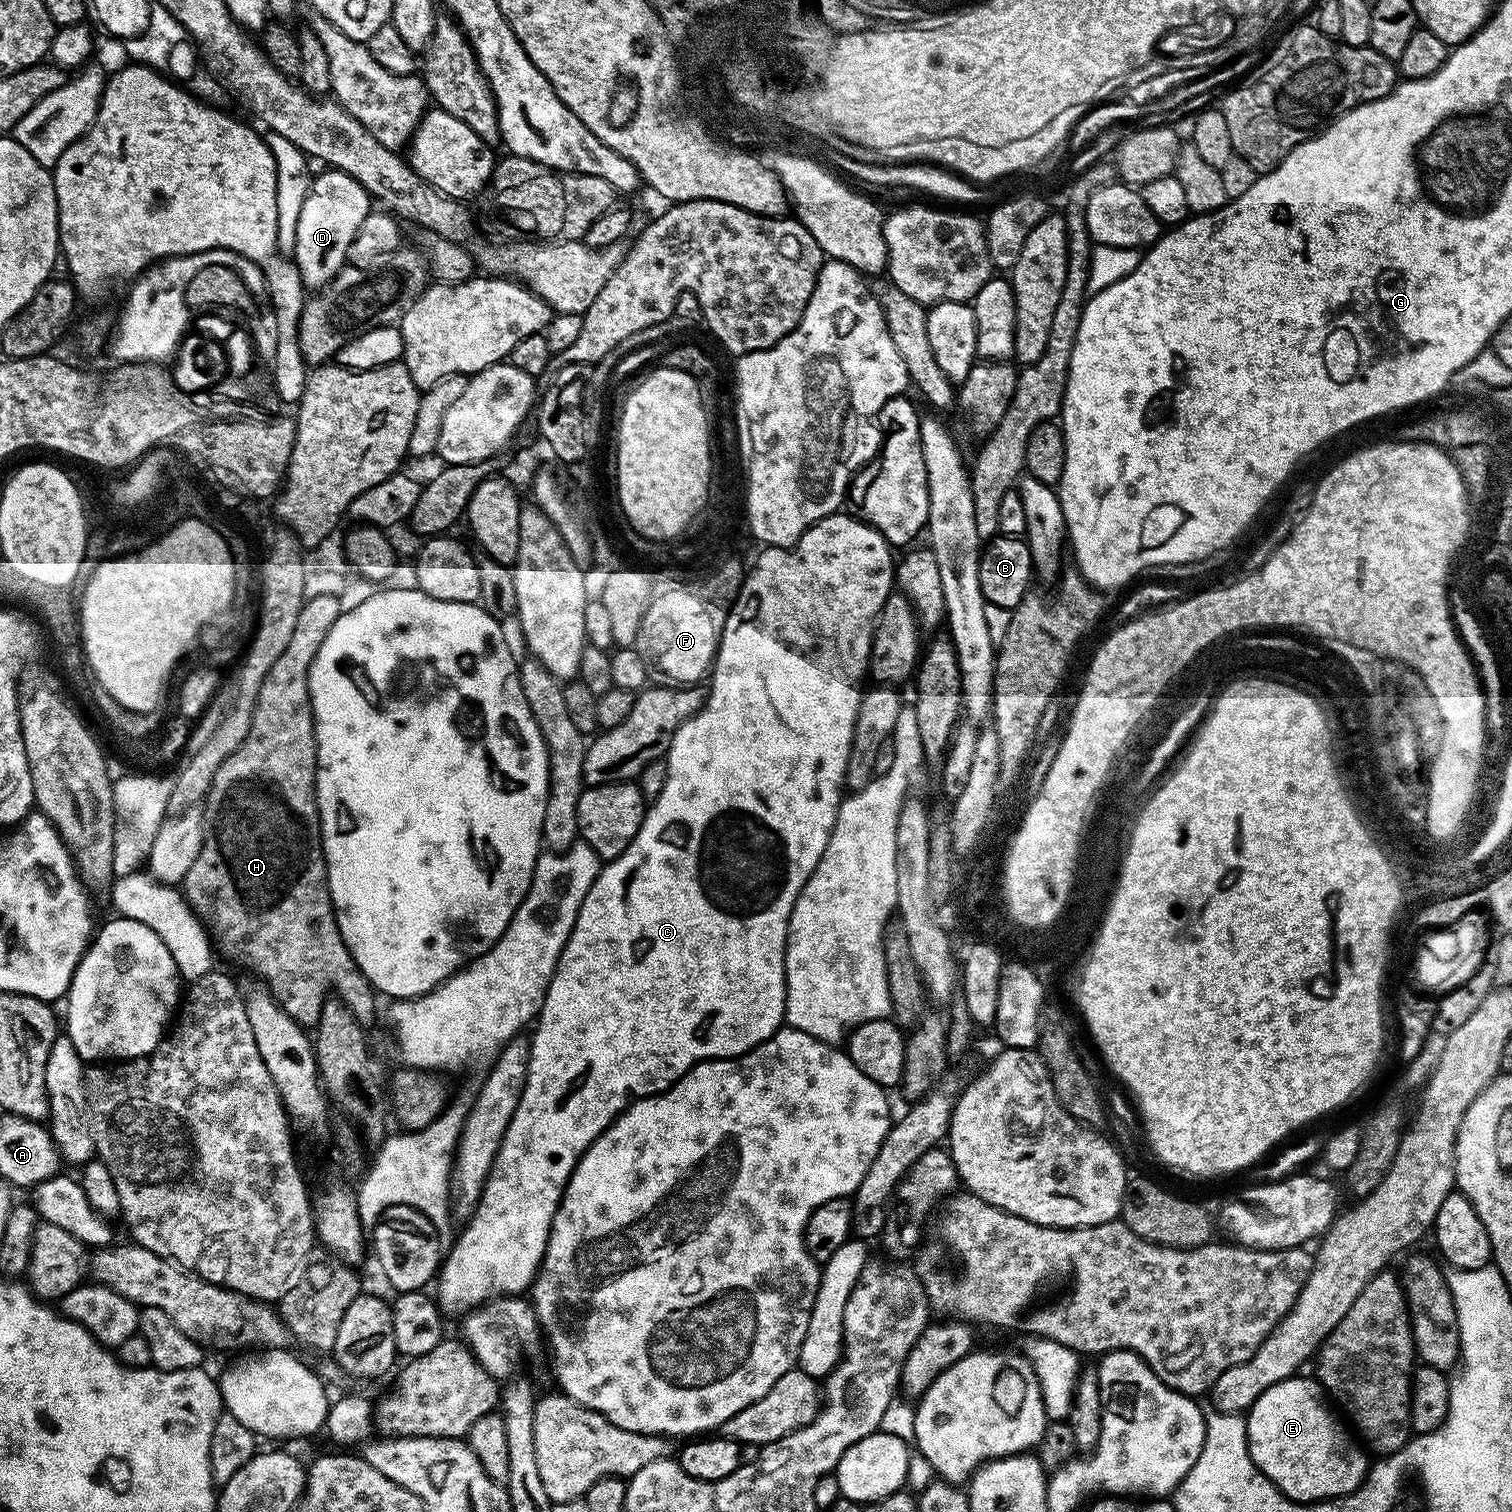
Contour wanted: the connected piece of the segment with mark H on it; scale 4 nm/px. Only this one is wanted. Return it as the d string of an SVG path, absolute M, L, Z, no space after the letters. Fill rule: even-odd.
M324 596L307 599L298 614L298 622L294 625L294 634L286 645L286 650L278 657L278 662L270 666L270 674L262 682L262 690L256 699L256 709L252 715L250 734L246 734L246 742L218 766L218 774L214 774L214 780L206 797L206 803L202 808L202 819L204 822L204 845L194 858L194 866L190 866L190 874L186 874L182 885L182 895L188 901L189 908L196 913L197 917L206 925L215 947L220 948L236 964L256 972L255 979L263 983L265 988L272 992L272 997L279 1002L301 1026L315 1026L322 1014L322 1006L325 1000L329 999L330 993L335 994L339 999L348 1005L348 1009L358 1018L360 1023L368 1026L376 1016L377 993L366 977L360 973L360 968L354 962L350 950L344 945L344 939L336 925L336 914L332 910L332 895L328 892L328 870L324 862L324 843L320 840L320 812L316 809L316 723L312 717L312 699L308 689L308 675L310 666L326 642L326 634L330 634L330 626L340 617L342 611L341 597Z

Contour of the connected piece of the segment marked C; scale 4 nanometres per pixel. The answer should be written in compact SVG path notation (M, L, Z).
M833 514L822 518L790 548L765 547L756 565L753 568L751 565L745 575L744 585L724 623L724 633L720 636L720 646L716 649L716 658L710 669L712 689L706 692L700 711L676 731L667 750L666 786L660 797L651 801L644 813L642 826L630 846L626 846L623 854L601 867L594 886L590 886L578 910L574 930L570 930L570 938L558 958L546 998L534 1024L536 1033L530 1036L530 1062L522 1098L518 1098L514 1118L510 1118L506 1126L506 1134L490 1166L480 1201L476 1203L471 1216L467 1217L465 1224L468 1225L461 1230L456 1245L449 1252L447 1249L438 1269L434 1299L441 1313L467 1314L493 1296L527 1293L536 1273L540 1271L540 1263L544 1261L554 1214L560 1199L564 1197L564 1187L576 1168L577 1159L627 1109L629 1103L637 1098L660 1095L699 1061L743 1056L772 1037L777 1028L785 1023L784 948L788 945L788 919L802 886L826 850L826 842L840 809L840 788L844 784L846 766L852 753L854 722L858 718L860 697L865 687L864 676L866 680L869 675L872 629L886 598L894 591L894 556L892 560L893 549L888 541L880 531L855 515L844 515Z

